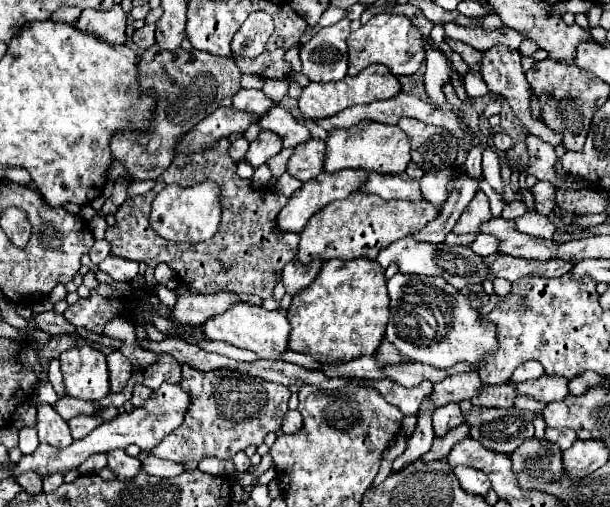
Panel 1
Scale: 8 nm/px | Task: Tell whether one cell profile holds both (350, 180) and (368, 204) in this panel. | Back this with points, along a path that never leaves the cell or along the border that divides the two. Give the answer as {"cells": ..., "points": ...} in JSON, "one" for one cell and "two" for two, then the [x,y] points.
{"cells":"two","points":[[300,234],[304,231],[309,219],[315,213],[321,211],[323,207],[326,207],[333,201],[347,199],[351,193],[356,193],[360,190]]}

